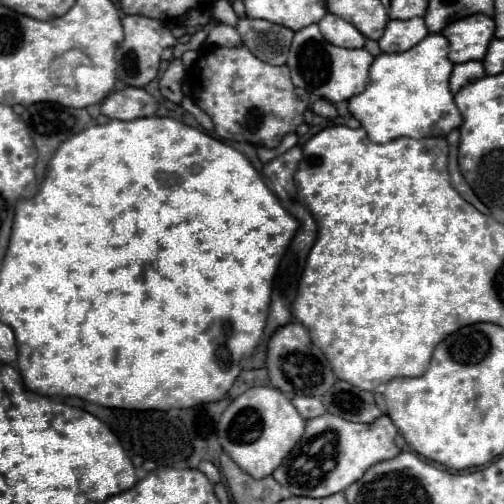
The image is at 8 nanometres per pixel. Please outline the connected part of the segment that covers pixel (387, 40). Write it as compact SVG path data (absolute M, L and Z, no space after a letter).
M410 18L404 22L390 20L384 30L384 36L378 40L378 44L380 44L382 52L396 54L396 52L410 50L426 36L428 36L428 28L426 28L424 18Z

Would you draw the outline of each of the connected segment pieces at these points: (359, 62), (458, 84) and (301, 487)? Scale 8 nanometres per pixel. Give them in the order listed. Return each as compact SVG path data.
M310 24L294 34L290 54L288 54L288 68L294 86L308 90L310 94L316 94L320 98L326 98L330 102L344 102L352 96L364 92L364 86L368 82L368 68L372 64L372 56L368 50L348 50L332 46L324 40L320 34L318 24Z
M472 60L472 62L464 62L464 64L454 64L452 76L450 76L450 90L456 94L456 90L460 90L464 84L474 82L478 78L486 76L482 62Z
M322 414L320 418L312 418L306 422L302 440L274 472L274 478L294 496L324 498L342 492L352 482L360 480L362 474L376 462L390 460L400 454L400 448L394 442L396 434L398 430L388 416L380 416L370 424L356 424L334 414Z

